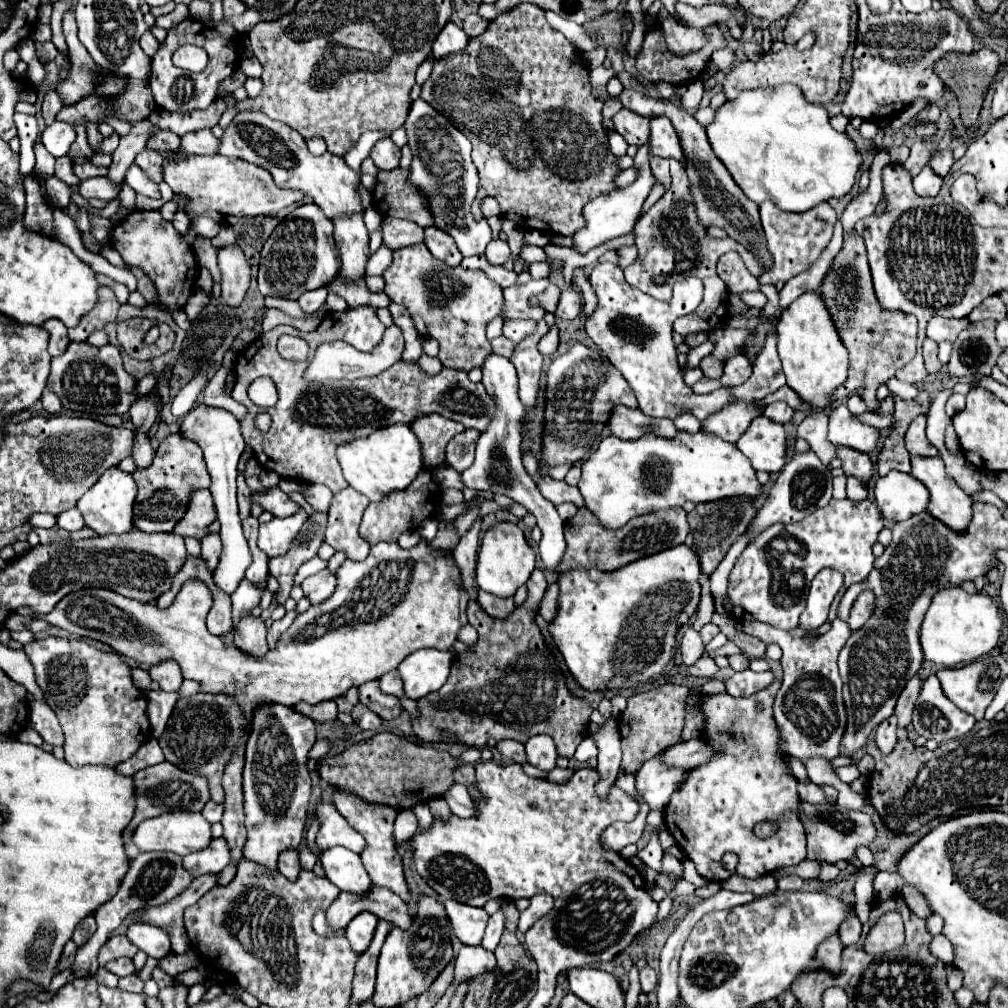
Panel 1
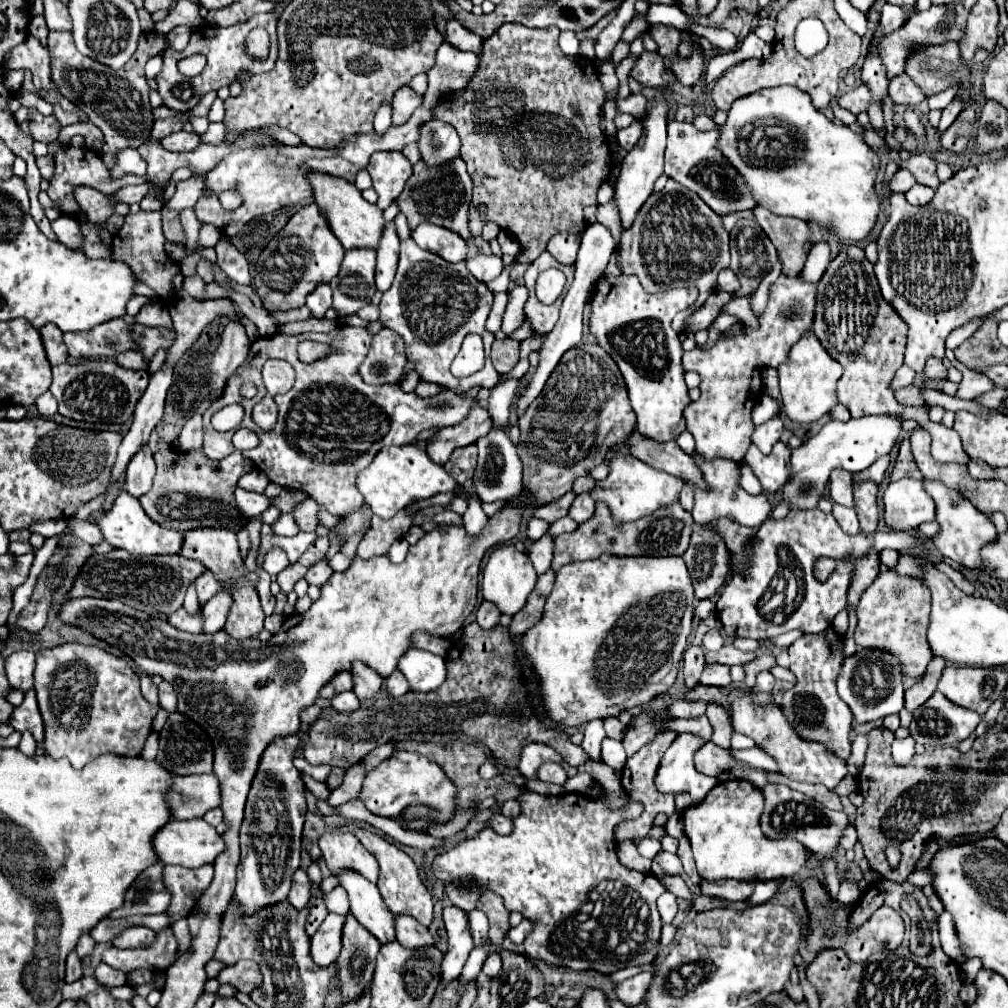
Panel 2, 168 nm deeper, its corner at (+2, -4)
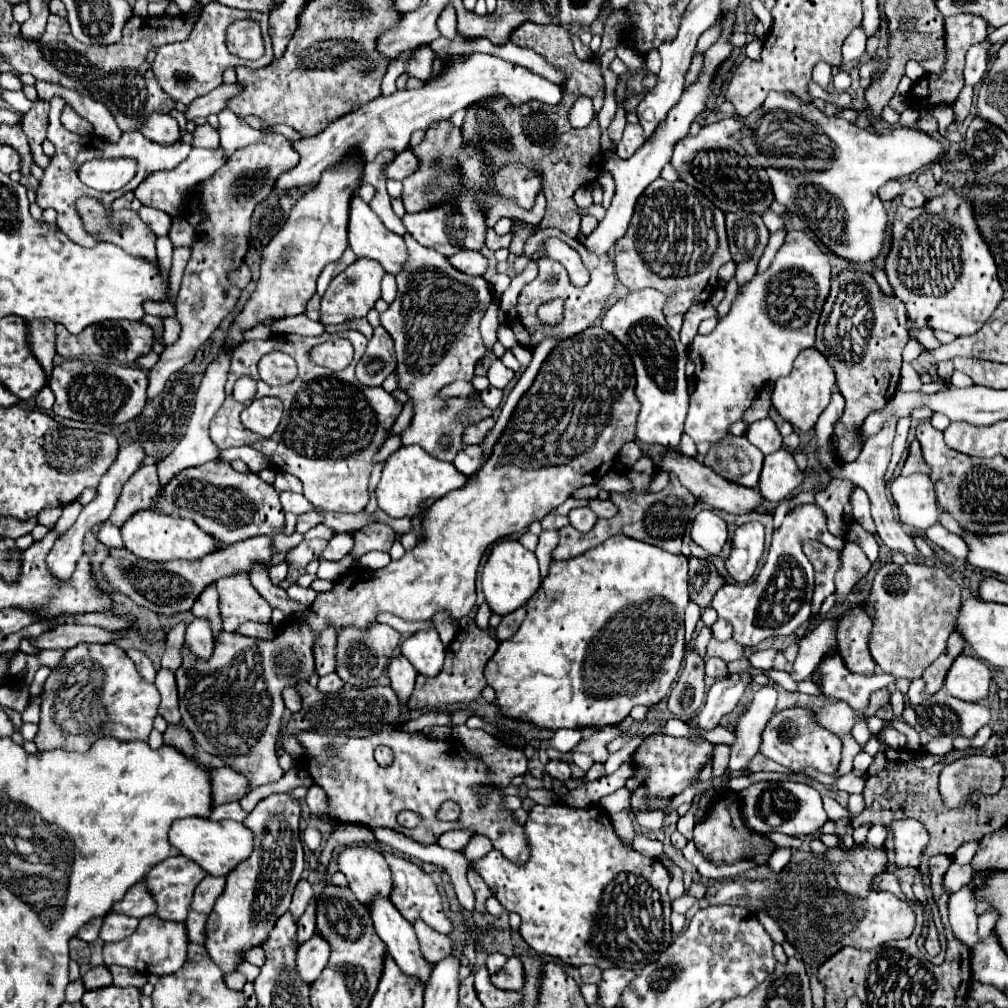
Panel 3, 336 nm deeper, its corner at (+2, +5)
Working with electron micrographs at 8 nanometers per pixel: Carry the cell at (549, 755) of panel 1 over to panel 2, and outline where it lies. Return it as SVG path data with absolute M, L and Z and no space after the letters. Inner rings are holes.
M552 761L542 763L542 765L538 767L538 777L540 777L542 781L548 781L548 783L558 783L558 785L562 785L562 783L568 779L568 775L566 775L566 771L562 769L562 765L552 763Z

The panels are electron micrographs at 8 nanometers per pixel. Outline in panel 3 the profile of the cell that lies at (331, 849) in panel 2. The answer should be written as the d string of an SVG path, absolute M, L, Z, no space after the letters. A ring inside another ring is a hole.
M348 846L344 852L340 852L338 866L340 866L340 872L348 878L350 890L354 892L358 902L364 904L366 908L370 908L372 902L378 896L382 896L382 898L390 896L390 892L392 892L392 874L390 874L390 868L388 868L384 856L376 848L372 848L372 846Z

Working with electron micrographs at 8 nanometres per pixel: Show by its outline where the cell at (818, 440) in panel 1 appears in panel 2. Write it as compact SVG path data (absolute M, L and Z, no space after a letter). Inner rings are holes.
M834 469L830 475L830 497L834 503L852 507L852 473L844 469Z

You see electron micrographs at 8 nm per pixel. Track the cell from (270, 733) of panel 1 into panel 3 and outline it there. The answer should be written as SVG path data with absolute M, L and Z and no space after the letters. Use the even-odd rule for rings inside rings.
M272 794L264 798L246 818L246 826L254 830L254 852L228 878L222 896L206 922L206 950L224 974L236 972L244 960L244 952L262 946L268 940L276 920L288 912L294 886L304 872L304 856L300 842L300 804L288 794Z

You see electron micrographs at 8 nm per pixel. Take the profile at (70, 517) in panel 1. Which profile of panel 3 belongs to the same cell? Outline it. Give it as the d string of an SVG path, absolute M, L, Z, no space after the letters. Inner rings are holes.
M104 522L104 524L102 524L102 530L100 530L98 538L100 538L100 542L106 544L108 548L124 548L124 542L122 542L120 530L114 528L110 522Z

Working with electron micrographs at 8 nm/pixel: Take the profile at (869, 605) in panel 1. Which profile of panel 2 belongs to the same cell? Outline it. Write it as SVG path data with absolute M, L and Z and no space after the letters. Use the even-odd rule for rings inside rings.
M884 571L858 601L858 625L854 629L854 639L860 647L876 647L896 653L902 661L904 675L920 677L934 657L926 641L928 615L930 589L912 577L898 577L894 571Z

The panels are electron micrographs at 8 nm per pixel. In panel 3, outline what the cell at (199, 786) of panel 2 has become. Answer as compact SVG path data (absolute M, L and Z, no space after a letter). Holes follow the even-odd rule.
M232 768L212 770L212 796L214 804L226 804L234 800L242 800L248 794L248 778Z

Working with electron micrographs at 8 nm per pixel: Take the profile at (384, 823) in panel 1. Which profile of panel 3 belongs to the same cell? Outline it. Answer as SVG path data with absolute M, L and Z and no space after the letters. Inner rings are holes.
M386 852L384 854L390 870L392 870L392 880L394 880L394 892L390 894L390 900L392 904L398 908L398 912L410 922L414 924L416 920L422 920L426 922L432 930L440 932L440 934L450 934L452 932L452 922L450 918L446 916L444 908L442 908L442 898L436 890L436 884L432 882L432 878L416 864L408 862L408 860L402 860L398 856L394 856L392 852Z

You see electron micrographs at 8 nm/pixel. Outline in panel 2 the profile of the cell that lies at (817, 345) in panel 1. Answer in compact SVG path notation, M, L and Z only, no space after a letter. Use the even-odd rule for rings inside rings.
M814 331L802 333L800 341L794 343L792 349L788 351L788 361L778 367L780 393L786 415L796 423L812 423L828 415L830 409L838 403L836 383L840 375L842 375L842 365L834 357L830 357L830 353L822 347Z

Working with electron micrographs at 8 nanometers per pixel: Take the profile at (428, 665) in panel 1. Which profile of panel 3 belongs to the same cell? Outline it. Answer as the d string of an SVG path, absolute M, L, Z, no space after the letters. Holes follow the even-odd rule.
M420 630L412 634L402 642L400 650L424 676L436 676L442 670L446 648L436 630Z

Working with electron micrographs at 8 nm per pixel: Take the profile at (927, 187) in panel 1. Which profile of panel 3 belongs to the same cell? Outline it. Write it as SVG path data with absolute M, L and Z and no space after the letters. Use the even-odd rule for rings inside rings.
M908 188L908 190L902 194L900 202L902 202L906 208L918 208L918 206L922 206L922 204L926 202L926 198L924 198L924 194L922 194L918 188Z

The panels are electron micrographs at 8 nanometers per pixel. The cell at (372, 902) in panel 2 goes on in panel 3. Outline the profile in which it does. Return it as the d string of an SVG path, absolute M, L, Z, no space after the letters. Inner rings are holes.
M378 898L370 908L370 916L378 936L386 944L388 954L394 958L398 968L406 976L416 978L420 986L426 986L432 974L432 964L424 960L412 924L400 916L388 898Z

